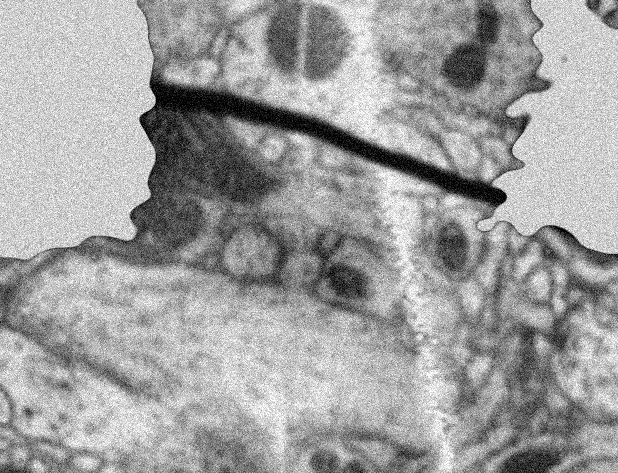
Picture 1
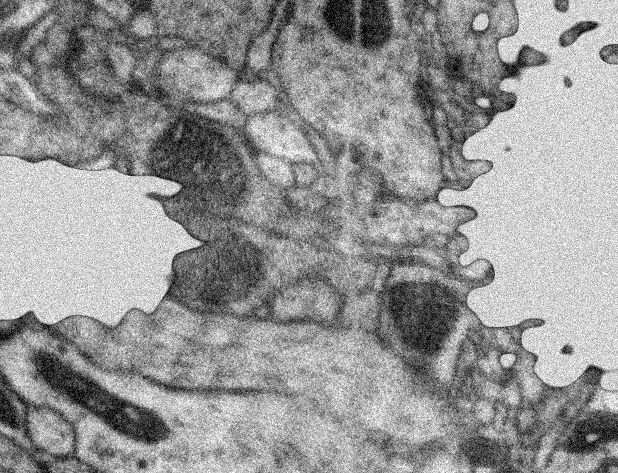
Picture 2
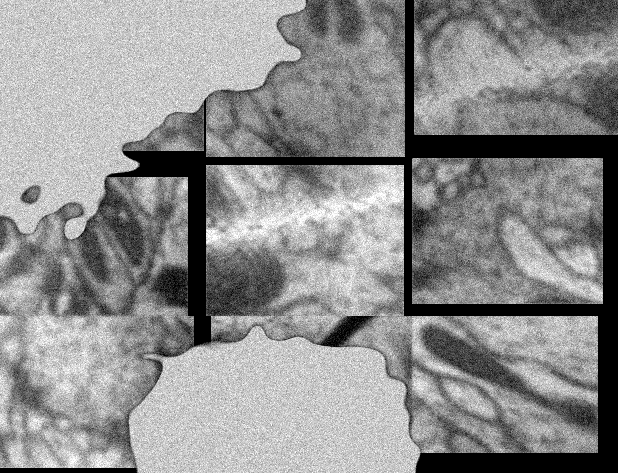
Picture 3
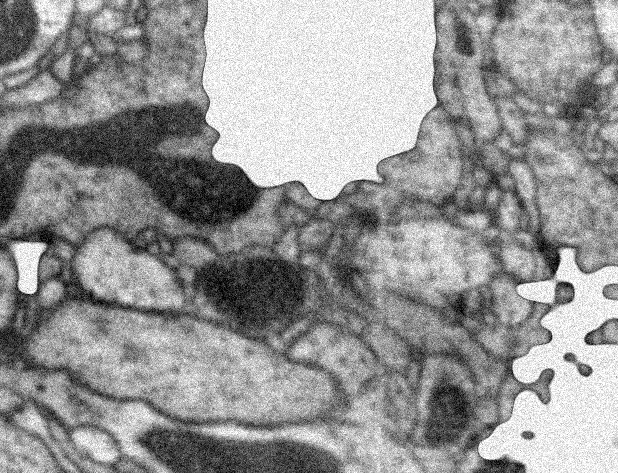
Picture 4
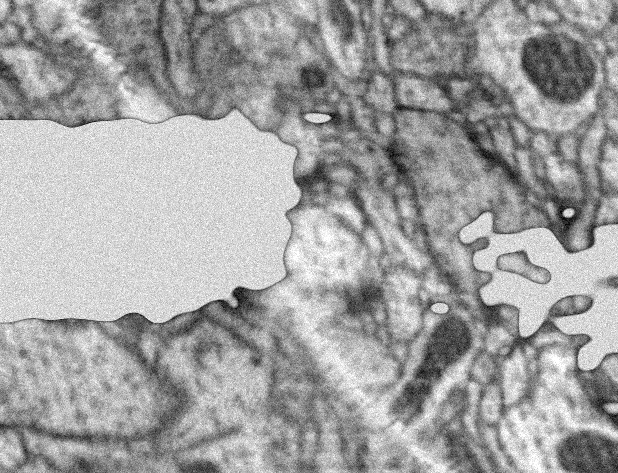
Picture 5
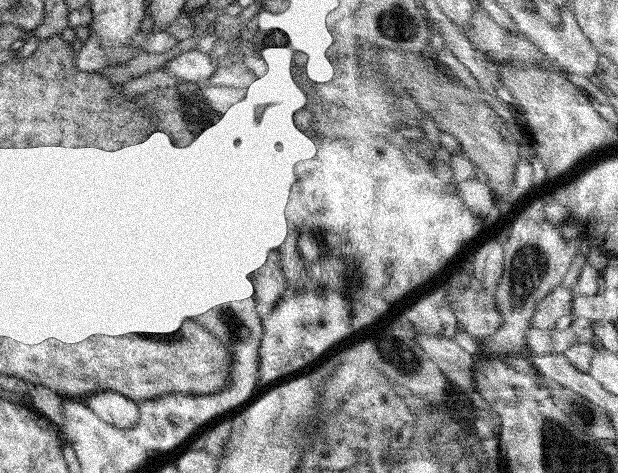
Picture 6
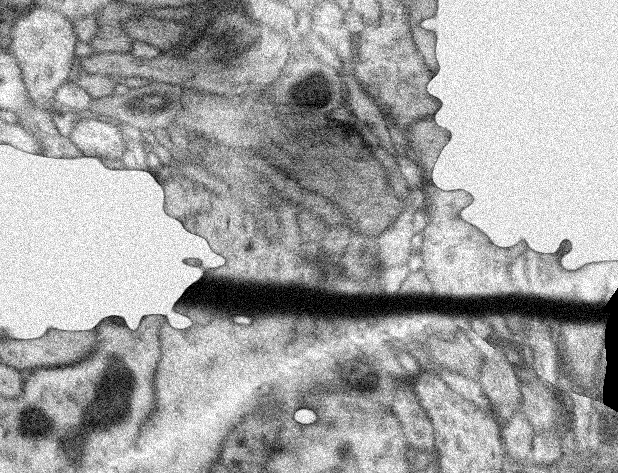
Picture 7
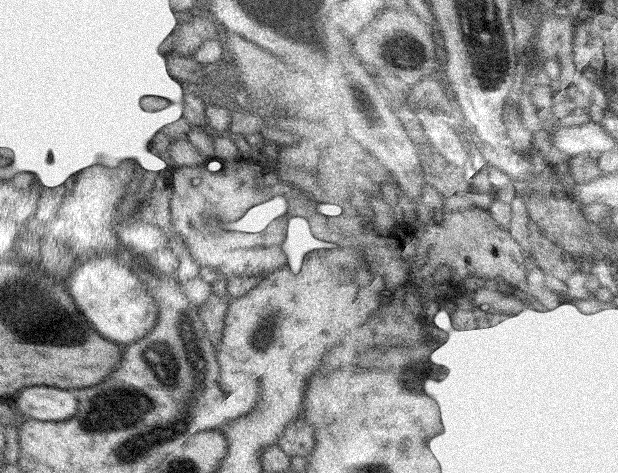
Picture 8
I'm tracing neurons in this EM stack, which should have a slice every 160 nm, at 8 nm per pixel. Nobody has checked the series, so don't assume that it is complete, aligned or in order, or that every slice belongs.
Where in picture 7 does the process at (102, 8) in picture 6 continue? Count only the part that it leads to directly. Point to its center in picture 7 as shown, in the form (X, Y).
(30, 454)

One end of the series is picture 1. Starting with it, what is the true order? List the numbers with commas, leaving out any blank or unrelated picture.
1, 2, 3, 4, 5, 6, 7, 8

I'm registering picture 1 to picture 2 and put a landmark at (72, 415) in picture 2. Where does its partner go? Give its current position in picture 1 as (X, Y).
(12, 381)

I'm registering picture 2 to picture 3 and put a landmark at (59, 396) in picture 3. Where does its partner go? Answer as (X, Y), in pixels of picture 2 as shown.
(482, 63)

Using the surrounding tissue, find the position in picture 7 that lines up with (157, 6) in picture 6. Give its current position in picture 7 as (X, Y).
(43, 47)

